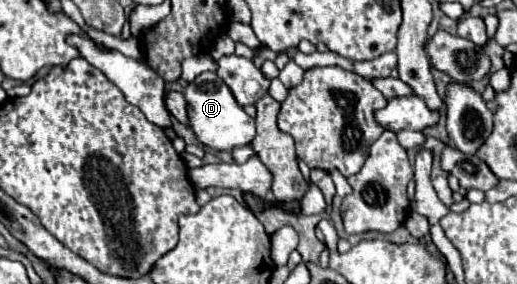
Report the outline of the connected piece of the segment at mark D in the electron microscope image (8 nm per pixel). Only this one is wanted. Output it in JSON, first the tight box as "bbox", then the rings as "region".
{"bbox":[185,72,255,150],"region":[[[203,72],[199,74],[187,88],[185,88],[185,100],[187,100],[187,114],[189,114],[189,126],[199,138],[201,144],[213,148],[213,150],[227,150],[245,146],[255,138],[255,122],[251,116],[245,114],[243,108],[235,102],[231,90],[227,84],[215,74],[215,72]]]}

